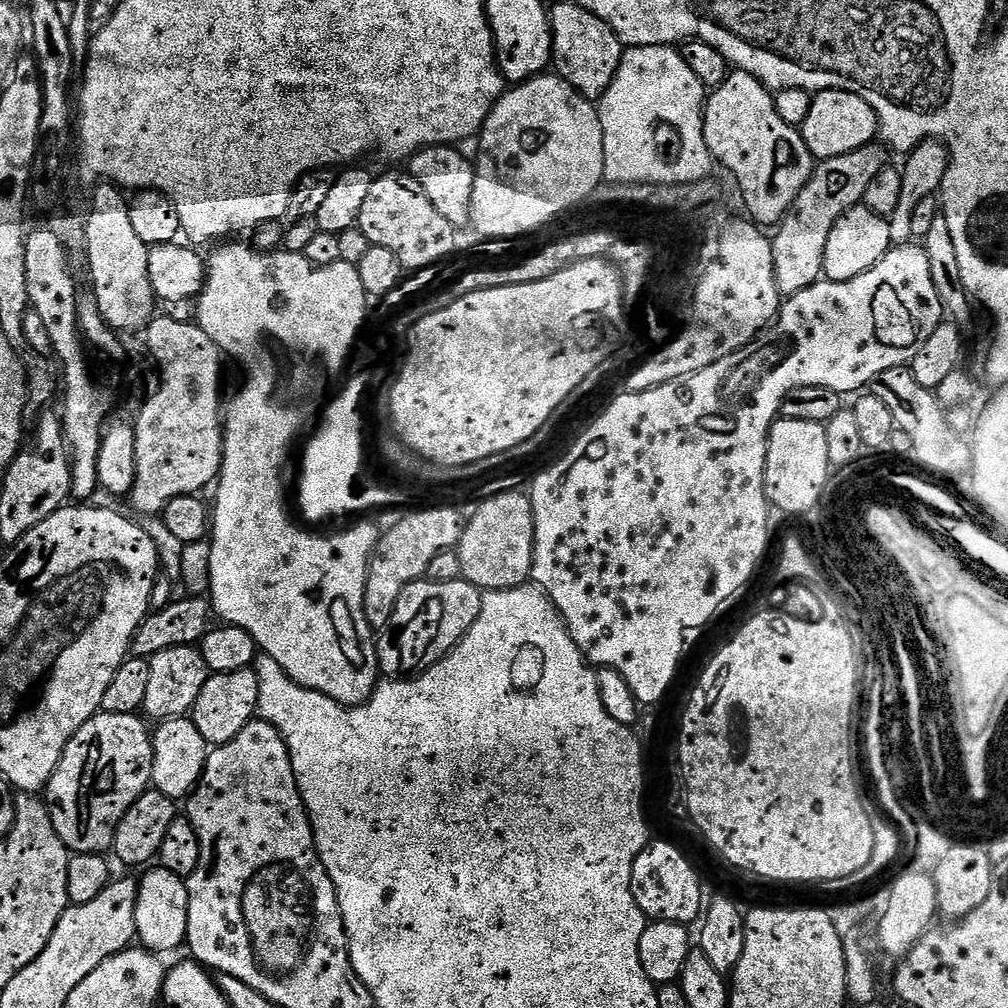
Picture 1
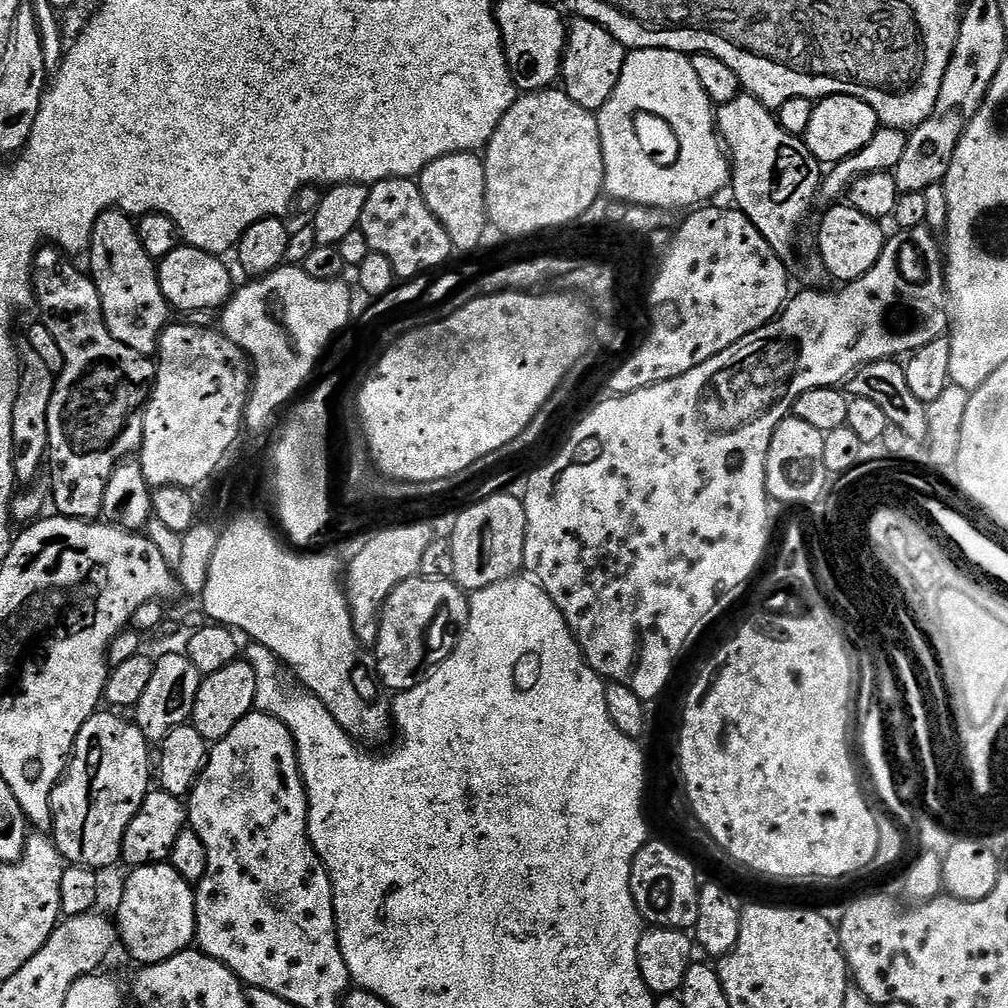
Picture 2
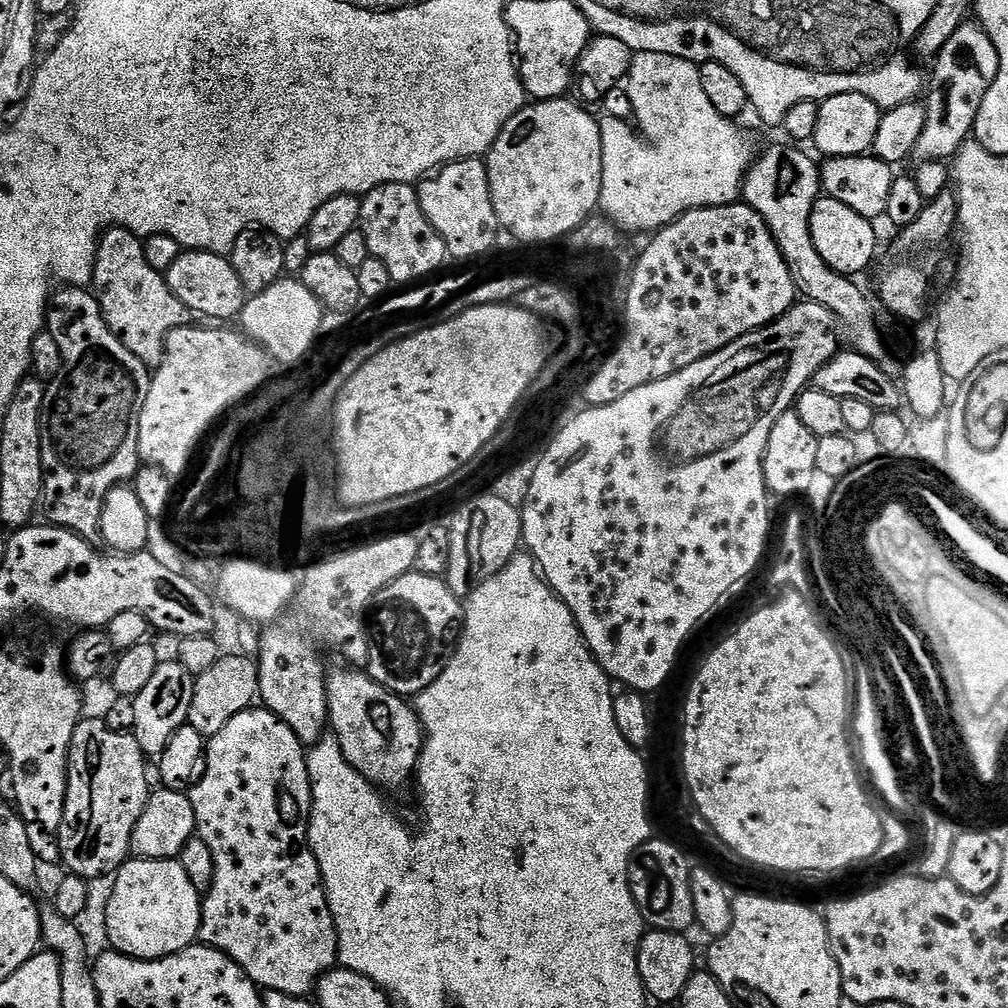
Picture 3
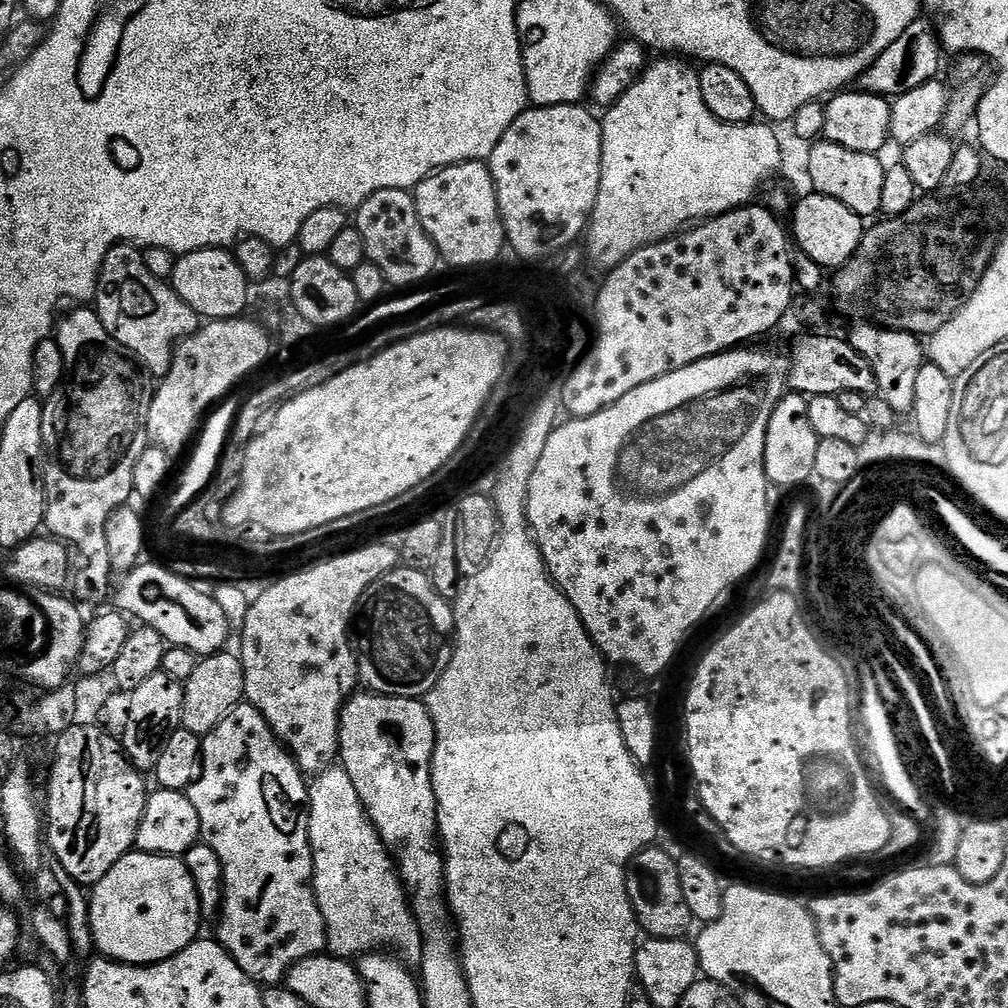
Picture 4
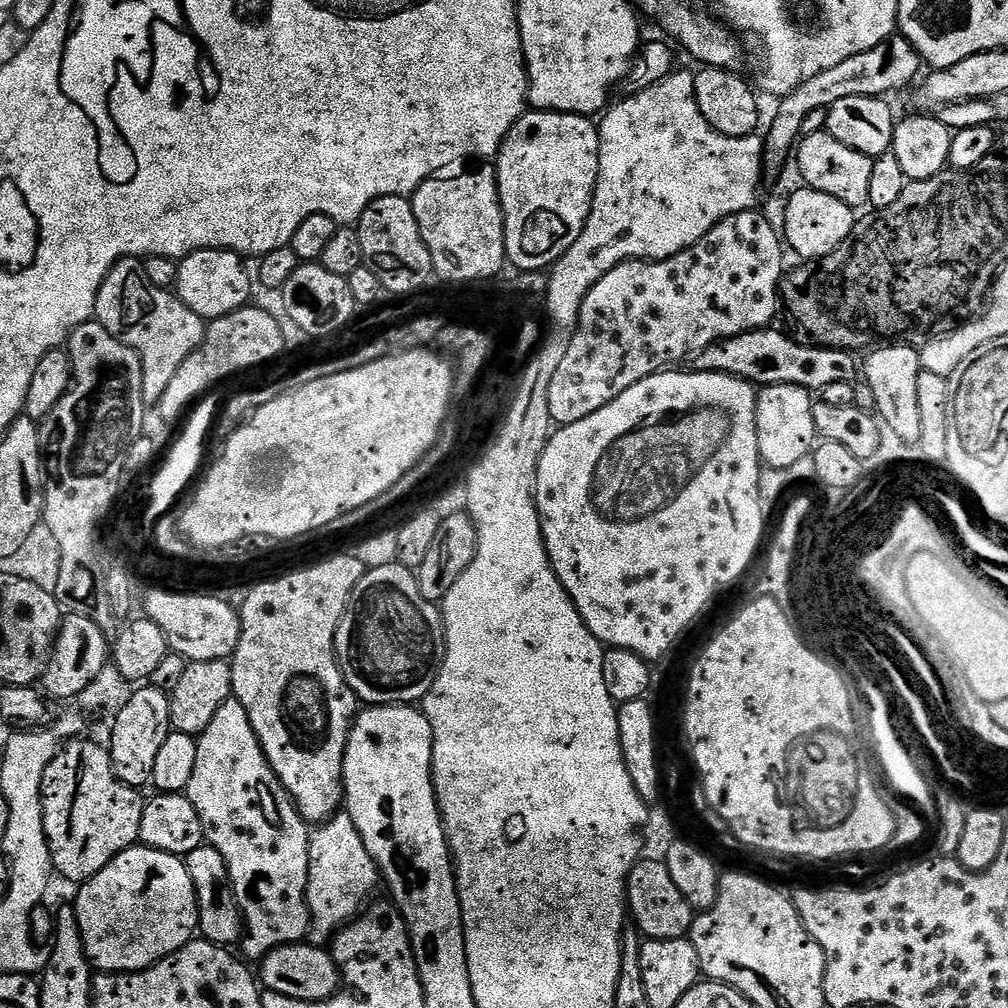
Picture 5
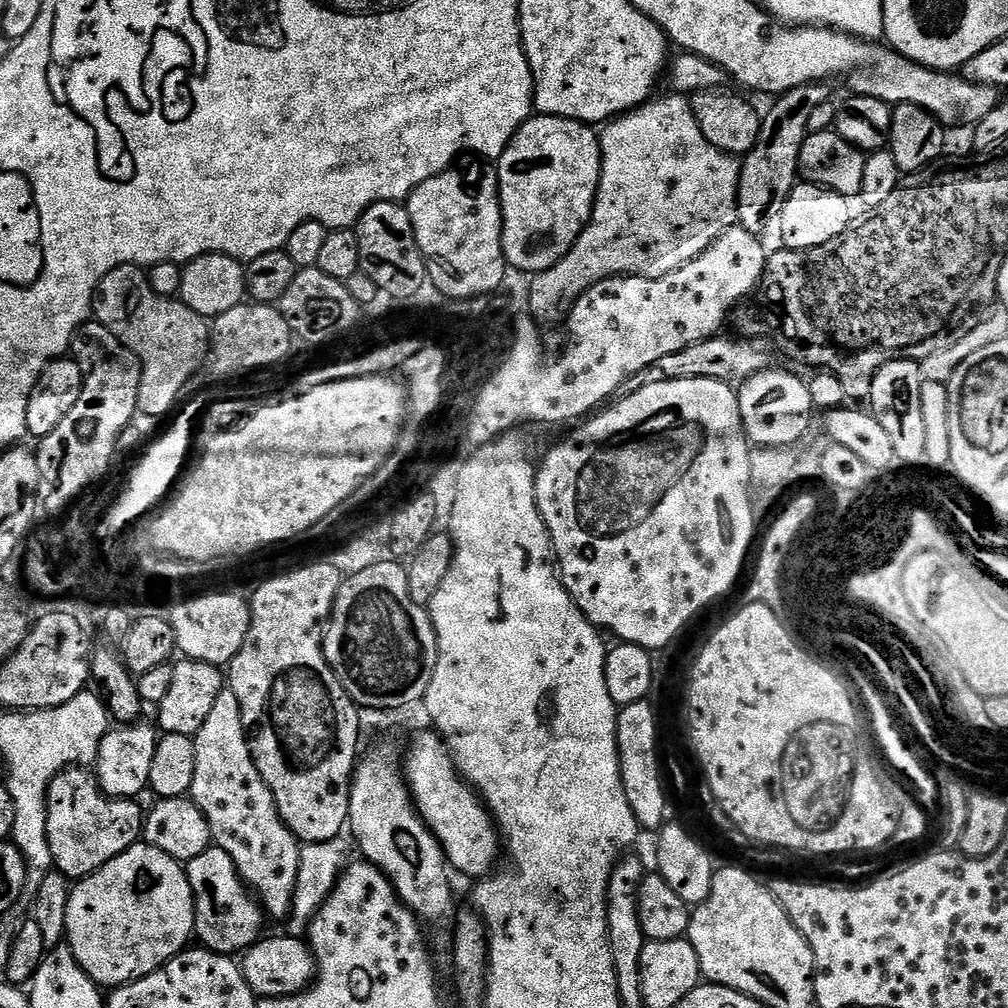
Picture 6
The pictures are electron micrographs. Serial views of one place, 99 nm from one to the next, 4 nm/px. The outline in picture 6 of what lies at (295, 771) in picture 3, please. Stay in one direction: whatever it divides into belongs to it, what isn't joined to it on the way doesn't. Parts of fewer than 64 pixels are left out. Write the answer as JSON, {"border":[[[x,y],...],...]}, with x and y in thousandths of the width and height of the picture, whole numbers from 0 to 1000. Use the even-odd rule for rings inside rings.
{"border":[[[223,682],[200,724],[193,730],[192,776],[188,792],[204,808],[213,840],[224,843],[242,876],[267,910],[281,914],[290,903],[290,884],[296,875],[299,834],[280,815],[272,788],[260,776],[256,760],[248,748],[240,720],[236,692]]]}

